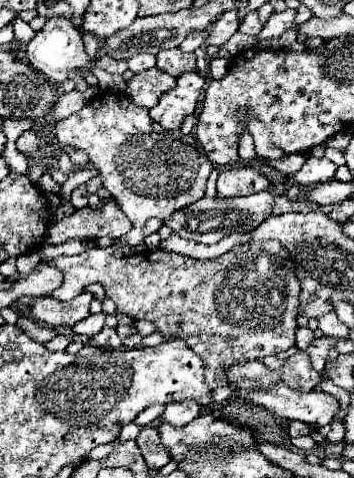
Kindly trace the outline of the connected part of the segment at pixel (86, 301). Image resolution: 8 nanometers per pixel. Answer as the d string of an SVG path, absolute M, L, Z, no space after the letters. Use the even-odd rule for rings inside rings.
M81 293L79 297L63 303L55 297L39 297L31 307L31 317L47 327L73 327L77 321L89 317L89 305L93 301L93 293Z

